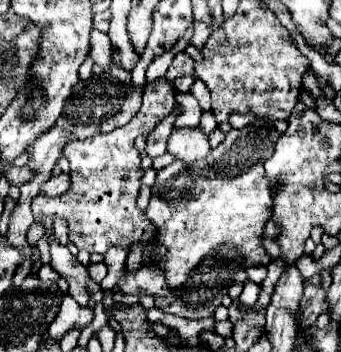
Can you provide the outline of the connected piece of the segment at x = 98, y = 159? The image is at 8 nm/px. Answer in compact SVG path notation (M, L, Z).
M149 82L143 92L143 104L129 124L115 128L109 134L97 134L85 140L69 142L67 148L63 148L63 154L71 160L71 188L57 198L39 194L31 204L37 222L41 222L43 216L65 218L69 222L69 240L79 250L87 252L105 254L109 246L123 246L127 250L135 242L151 242L155 228L143 216L143 212L137 210L137 186L143 170L133 142L137 136L149 134L165 116L171 114L175 106L173 96L175 90L169 82Z

